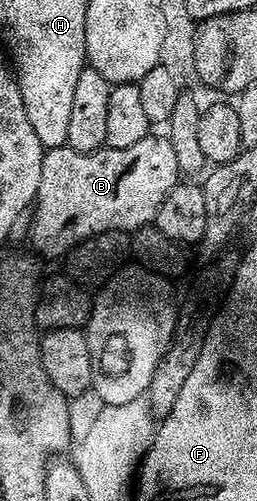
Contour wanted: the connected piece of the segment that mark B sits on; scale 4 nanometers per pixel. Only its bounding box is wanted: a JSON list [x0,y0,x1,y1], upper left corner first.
[31,134,181,255]

